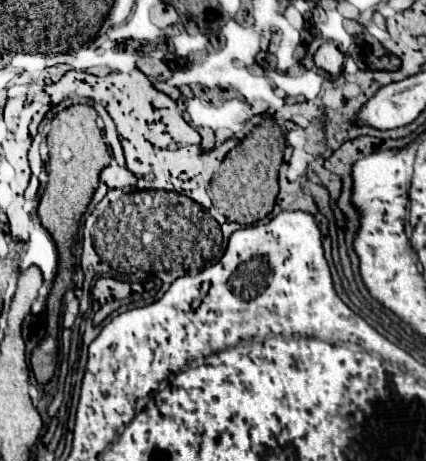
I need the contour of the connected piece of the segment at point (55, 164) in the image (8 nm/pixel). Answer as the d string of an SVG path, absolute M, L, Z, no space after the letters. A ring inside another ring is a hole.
M72 105L60 111L52 119L52 127L48 133L48 175L50 181L40 199L38 217L42 225L50 231L52 239L58 247L58 257L72 257L70 245L78 231L78 223L92 201L94 191L100 183L100 171L110 165L112 157L108 147L102 141L102 131L96 125L98 113L88 105Z

